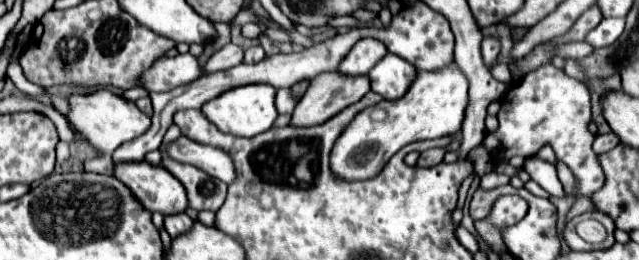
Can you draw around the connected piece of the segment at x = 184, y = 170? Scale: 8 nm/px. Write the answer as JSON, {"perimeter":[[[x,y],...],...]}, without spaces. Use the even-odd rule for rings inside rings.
{"perimeter":[[[171,125],[171,129],[165,133],[165,139],[159,147],[159,151],[163,155],[163,161],[161,161],[163,167],[183,183],[183,187],[187,189],[191,207],[203,207],[209,211],[217,211],[225,201],[227,185],[193,165],[177,163],[175,159],[169,159],[167,145],[171,145],[177,137],[181,137],[181,131],[177,125]]]}

